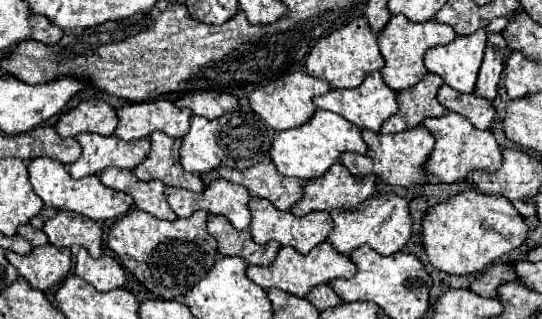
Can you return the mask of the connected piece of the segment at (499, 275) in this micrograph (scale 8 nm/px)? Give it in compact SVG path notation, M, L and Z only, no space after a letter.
M495 264L477 274L477 278L469 284L469 290L483 298L497 298L497 286L511 280L515 280L513 264Z

